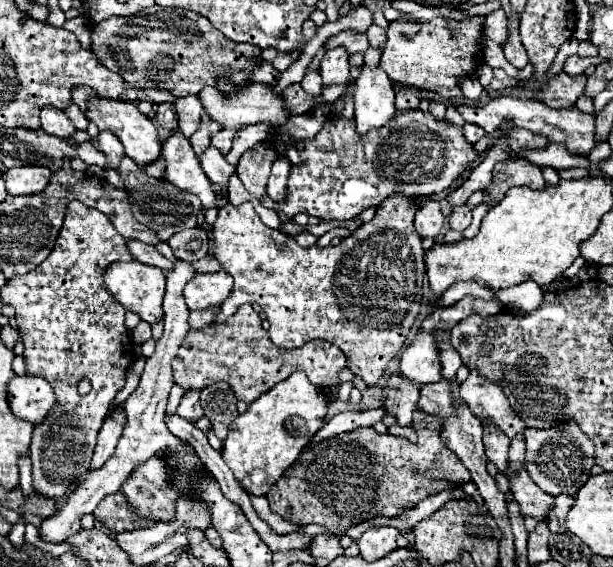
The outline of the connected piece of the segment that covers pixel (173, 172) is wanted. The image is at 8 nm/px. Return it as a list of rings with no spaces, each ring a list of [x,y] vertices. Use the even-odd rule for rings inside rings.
[[[179,130],[165,140],[163,160],[165,160],[163,182],[171,182],[179,190],[195,194],[205,210],[219,208],[219,204],[225,200],[225,196],[213,188],[209,176],[205,176],[197,154],[193,152],[189,140]]]

